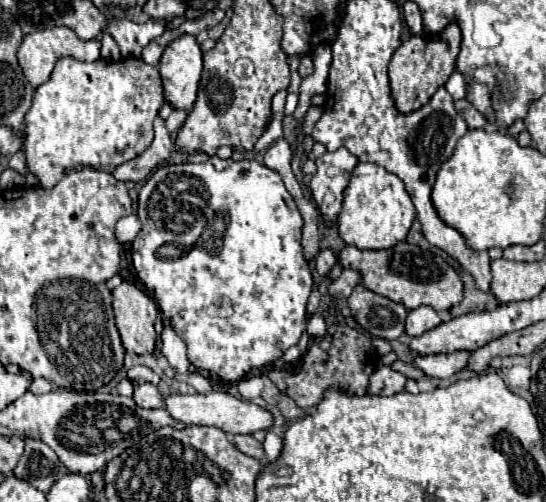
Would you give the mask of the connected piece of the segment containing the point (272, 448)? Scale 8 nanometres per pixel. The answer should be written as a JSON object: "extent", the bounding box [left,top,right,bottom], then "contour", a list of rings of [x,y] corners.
{"extent":[263,432,283,462],"contour":[[[267,432],[267,438],[263,442],[263,448],[265,448],[265,458],[263,462],[273,462],[277,456],[279,456],[279,450],[283,448],[283,440],[275,434],[275,432]]]}

